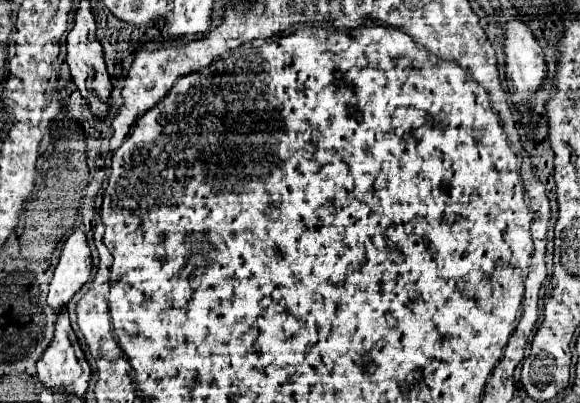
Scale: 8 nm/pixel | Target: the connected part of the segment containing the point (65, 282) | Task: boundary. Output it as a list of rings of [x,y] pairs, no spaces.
[[[74,229],[72,235],[66,237],[58,265],[54,269],[54,277],[50,281],[48,305],[58,313],[74,293],[88,281],[92,271],[90,247],[86,243],[86,233],[82,229]]]

